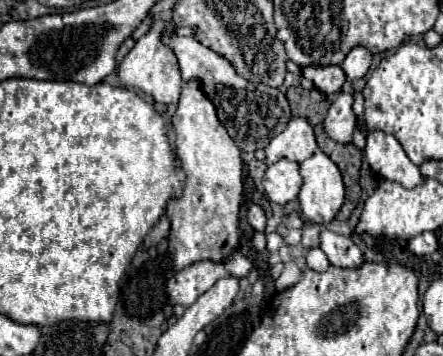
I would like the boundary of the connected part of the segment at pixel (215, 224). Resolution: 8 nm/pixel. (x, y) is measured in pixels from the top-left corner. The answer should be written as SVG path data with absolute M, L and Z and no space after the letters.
M186 81L186 83L182 85L178 109L176 109L176 113L172 115L172 125L174 125L174 129L176 129L176 157L178 157L178 161L180 161L180 165L182 165L182 171L184 171L184 175L186 175L186 181L184 181L182 195L180 195L180 197L172 197L172 199L168 199L168 203L166 203L166 215L168 215L170 225L172 225L168 251L170 251L170 255L172 255L172 267L174 267L174 269L170 271L170 275L174 275L176 271L180 271L180 269L184 269L184 267L188 267L188 265L192 265L192 263L196 263L196 261L202 261L202 259L224 261L224 259L230 257L230 253L240 245L240 237L242 237L242 231L240 231L240 205L242 205L242 189L244 189L244 183L242 183L242 157L240 157L240 149L238 149L236 143L232 141L232 137L226 133L222 121L220 121L218 115L216 115L216 107L214 107L212 101L206 97L206 93L202 91L202 87L200 87L198 81Z

